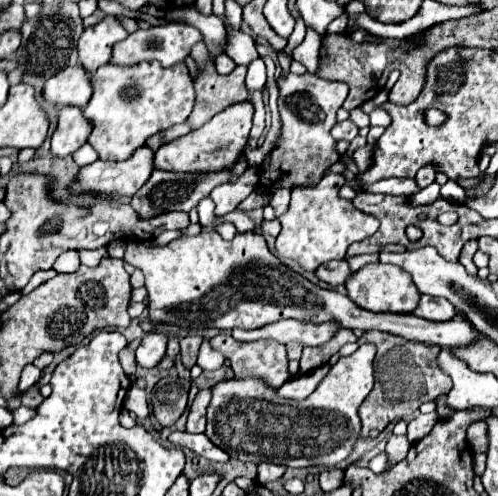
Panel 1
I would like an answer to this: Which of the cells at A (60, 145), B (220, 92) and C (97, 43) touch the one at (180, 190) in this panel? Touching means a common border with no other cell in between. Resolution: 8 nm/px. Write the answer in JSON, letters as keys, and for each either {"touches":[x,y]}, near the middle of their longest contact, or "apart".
{"A":"apart","B":"apart","C":"apart"}

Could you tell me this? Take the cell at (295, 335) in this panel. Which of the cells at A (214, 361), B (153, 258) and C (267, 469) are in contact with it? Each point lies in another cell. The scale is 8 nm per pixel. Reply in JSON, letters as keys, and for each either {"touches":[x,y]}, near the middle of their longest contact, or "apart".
{"A":"apart","B":{"touches":[290,318]},"C":"apart"}

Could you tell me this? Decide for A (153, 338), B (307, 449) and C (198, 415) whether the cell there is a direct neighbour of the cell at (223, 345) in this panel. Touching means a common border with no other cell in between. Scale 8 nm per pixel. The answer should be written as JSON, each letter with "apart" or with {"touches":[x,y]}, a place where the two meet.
{"A":"apart","B":{"touches":[258,379]},"C":"apart"}

